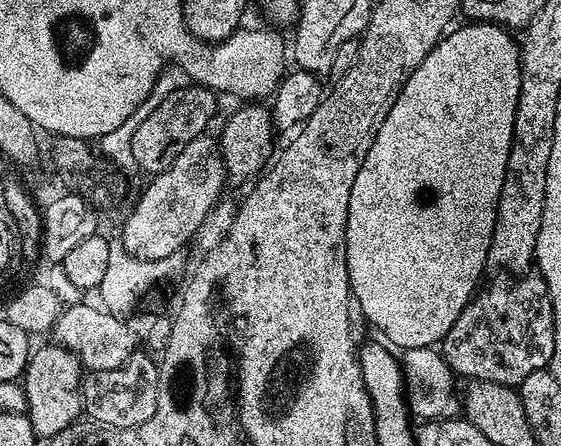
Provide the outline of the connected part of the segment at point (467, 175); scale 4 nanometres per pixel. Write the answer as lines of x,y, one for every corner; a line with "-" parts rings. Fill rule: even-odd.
468,22
465,25
465,28
460,28
457,32
449,31
429,50
418,70
410,74
406,86
402,86
398,94
398,102
394,102
390,114
386,114
386,122
382,122
370,146
370,154
366,154
366,162
362,162
362,170
358,170
358,178
354,178
350,190
346,242
342,246
346,283
352,288
359,315
361,312
385,336
383,339
389,345
397,344
397,349
400,350
439,345
450,330
450,326
458,322
458,314
462,314
465,306
472,301
472,297
477,295
481,287
480,275
483,274
484,267
489,267
490,264
488,251
492,245
494,222
498,214
498,198
502,194
502,182
506,178
506,162
510,158
510,146
514,134
514,116
518,110
518,96
522,86
520,44
517,37
516,40
512,37
515,35
509,29
501,28
498,24

